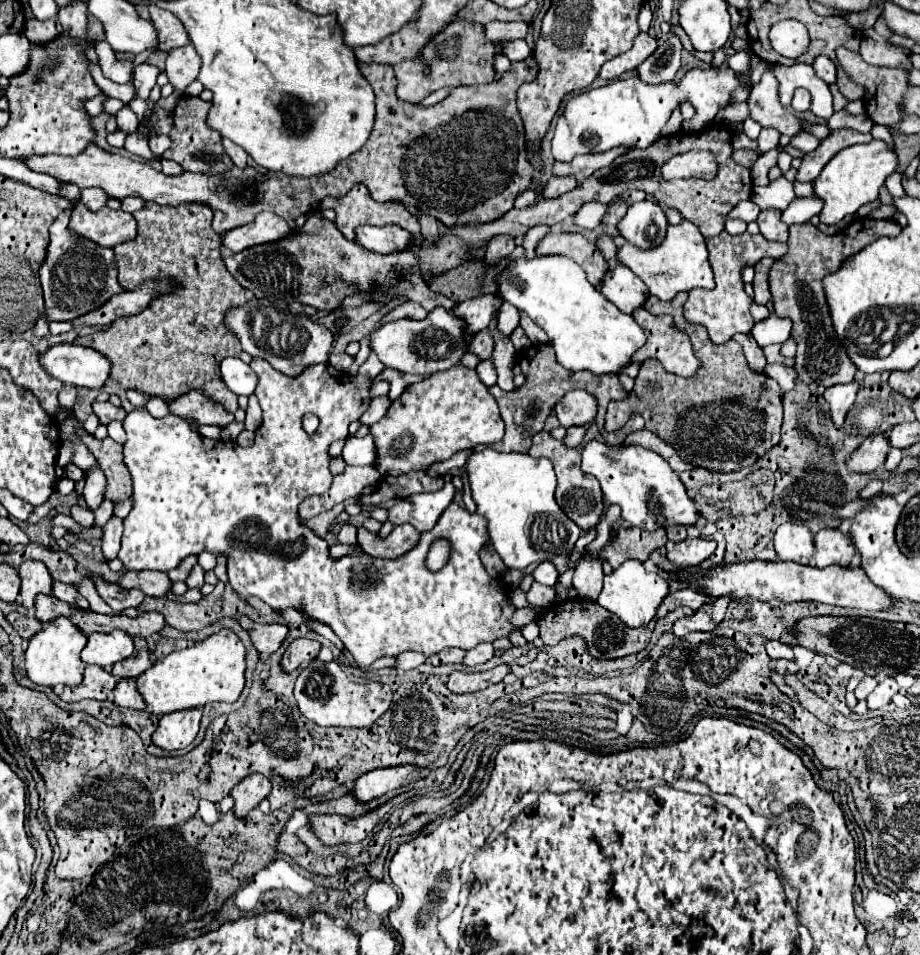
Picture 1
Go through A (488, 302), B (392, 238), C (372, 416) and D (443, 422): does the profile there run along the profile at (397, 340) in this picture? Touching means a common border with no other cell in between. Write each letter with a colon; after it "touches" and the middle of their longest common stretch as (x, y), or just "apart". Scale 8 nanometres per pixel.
A: touches (462, 321)
B: apart
C: apart
D: touches (443, 370)

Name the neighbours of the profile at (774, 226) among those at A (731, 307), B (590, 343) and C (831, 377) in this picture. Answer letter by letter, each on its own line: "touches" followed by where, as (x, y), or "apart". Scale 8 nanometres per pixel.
A: touches (771, 240)
B: apart
C: touches (788, 234)

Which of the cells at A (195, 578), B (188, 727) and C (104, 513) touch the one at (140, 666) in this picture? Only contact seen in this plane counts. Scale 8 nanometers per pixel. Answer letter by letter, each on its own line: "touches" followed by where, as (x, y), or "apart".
A: apart
B: apart
C: apart

